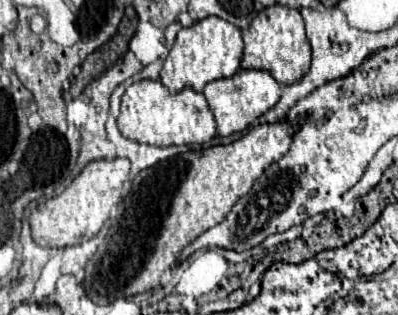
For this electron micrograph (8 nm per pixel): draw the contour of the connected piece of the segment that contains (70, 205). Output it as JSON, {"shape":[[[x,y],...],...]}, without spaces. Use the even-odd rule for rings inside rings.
{"shape":[[[115,158],[113,162],[95,160],[89,162],[81,174],[55,198],[39,204],[31,216],[31,236],[37,246],[43,248],[67,248],[97,236],[101,226],[111,214],[111,208],[121,200],[121,186],[129,176],[129,162],[125,158]]]}

